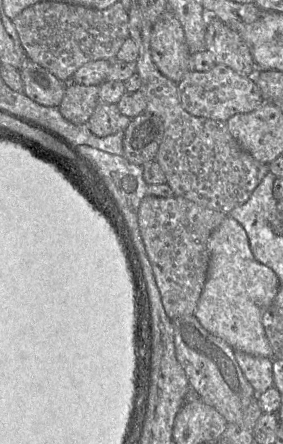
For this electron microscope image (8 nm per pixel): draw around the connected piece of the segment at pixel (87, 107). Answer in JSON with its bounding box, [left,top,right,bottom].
[58,83,99,124]

